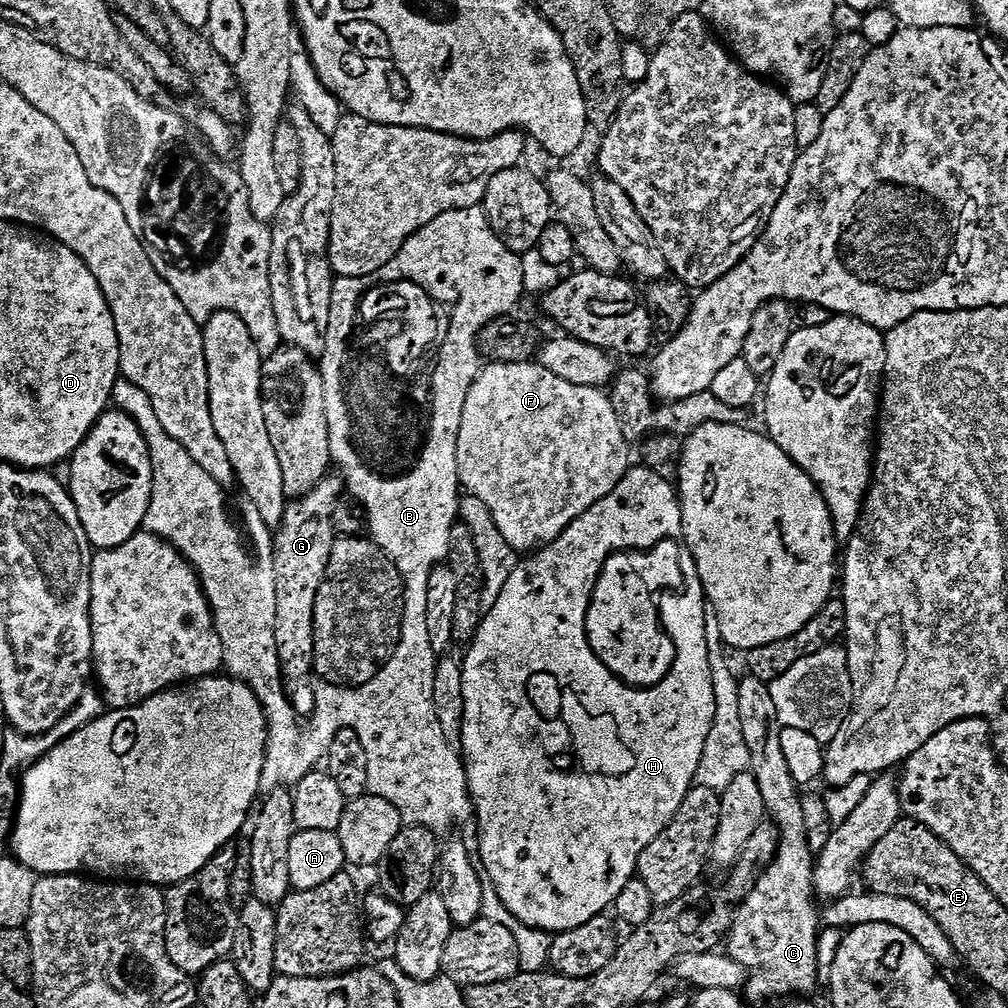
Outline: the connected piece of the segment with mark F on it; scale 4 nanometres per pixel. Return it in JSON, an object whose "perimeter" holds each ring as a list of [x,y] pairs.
{"perimeter":[[[529,362],[527,364],[489,363],[487,366],[481,367],[480,373],[476,375],[475,382],[470,386],[470,394],[466,394],[466,406],[462,409],[462,430],[458,430],[458,474],[460,475],[460,486],[465,493],[482,498],[482,502],[486,502],[486,510],[490,510],[490,514],[494,514],[494,522],[498,526],[498,530],[502,530],[502,538],[506,538],[506,542],[510,542],[510,546],[516,553],[532,554],[543,548],[545,544],[554,543],[570,526],[570,522],[574,522],[586,510],[590,510],[590,506],[594,506],[602,498],[606,498],[606,494],[610,494],[610,490],[614,490],[614,486],[618,486],[618,482],[622,482],[622,478],[627,474],[630,467],[628,448],[630,448],[630,442],[626,438],[622,422],[614,410],[612,397],[607,391],[591,388],[590,386],[574,386],[574,382],[566,382],[566,378],[558,378],[558,374],[552,374],[550,370],[546,370],[538,362]]]}

